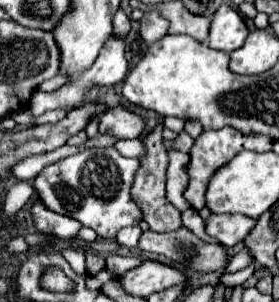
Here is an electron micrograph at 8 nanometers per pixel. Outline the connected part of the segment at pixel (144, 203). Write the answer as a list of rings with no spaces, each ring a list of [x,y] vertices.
[[[159,123],[147,137],[143,137],[145,155],[139,157],[139,169],[135,173],[135,181],[131,187],[133,201],[137,201],[139,209],[143,211],[143,221],[147,221],[151,231],[157,233],[169,233],[175,231],[181,225],[181,213],[175,209],[175,205],[165,197],[165,171],[167,171],[167,149],[163,145],[163,125]]]

